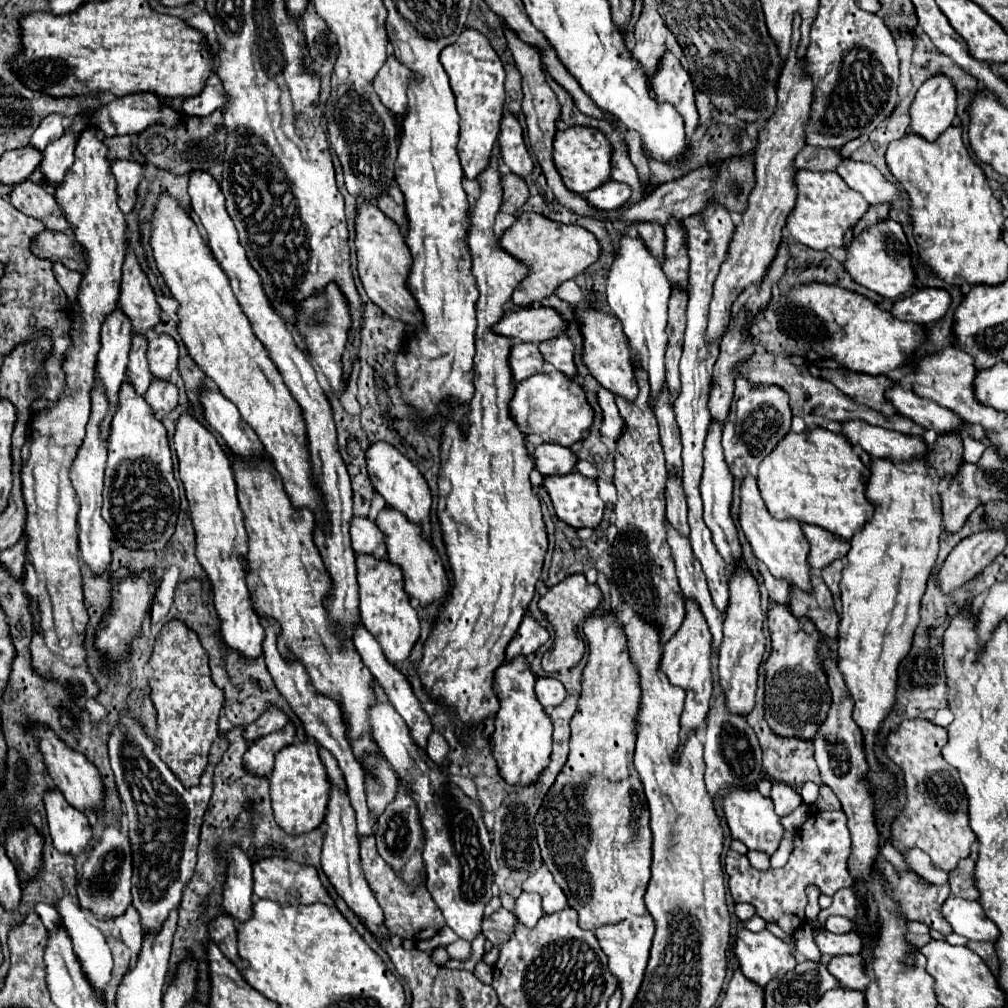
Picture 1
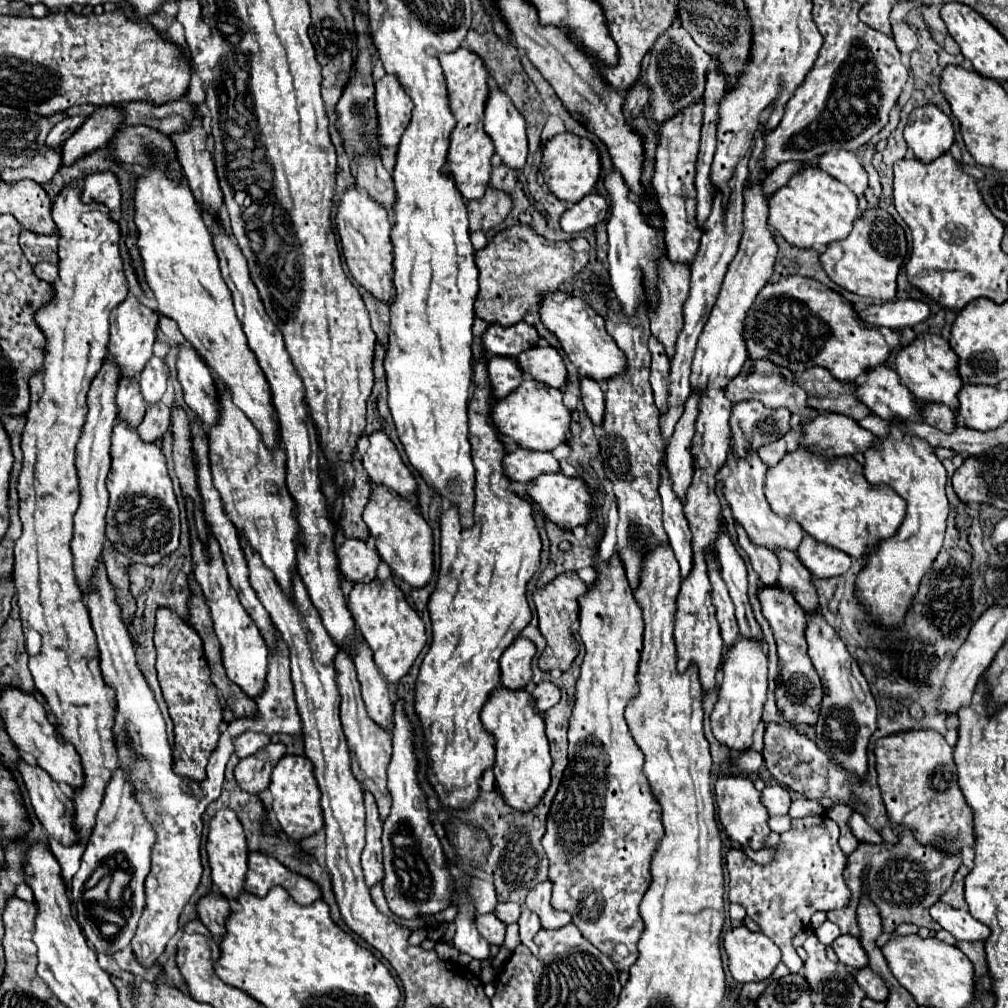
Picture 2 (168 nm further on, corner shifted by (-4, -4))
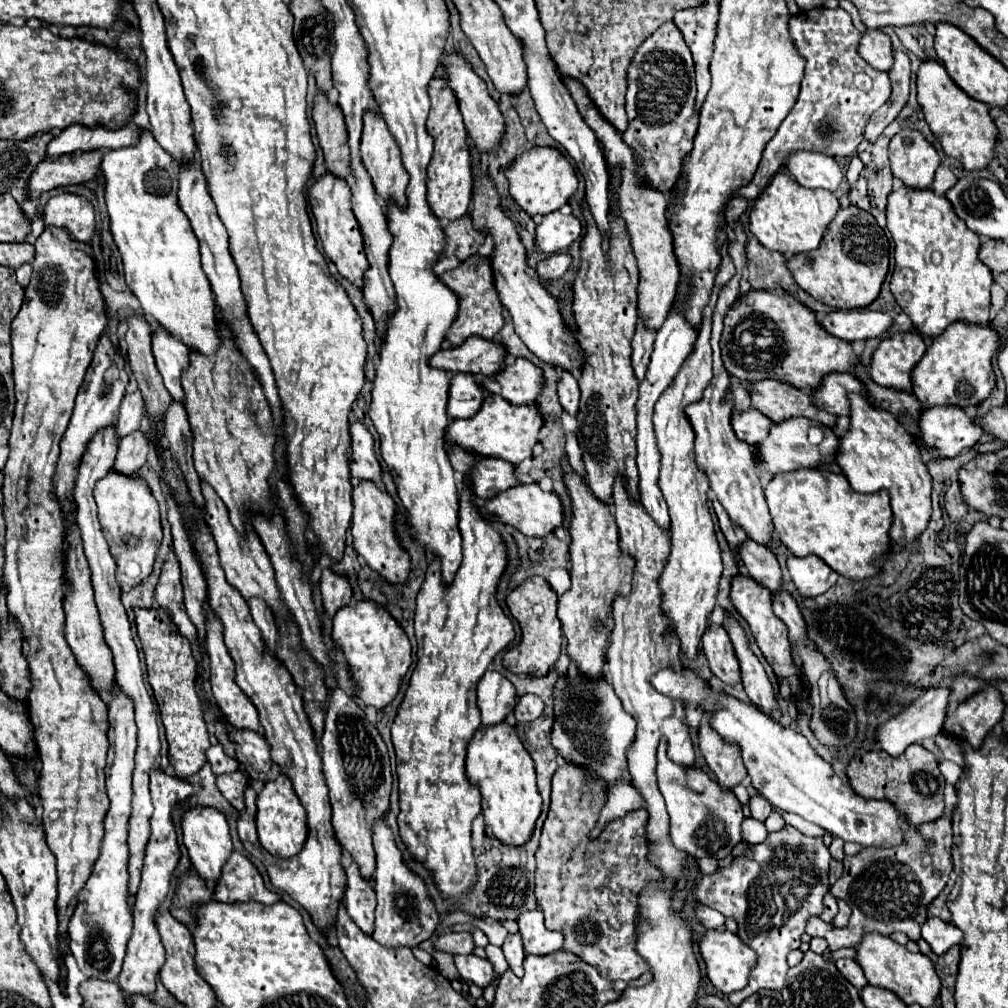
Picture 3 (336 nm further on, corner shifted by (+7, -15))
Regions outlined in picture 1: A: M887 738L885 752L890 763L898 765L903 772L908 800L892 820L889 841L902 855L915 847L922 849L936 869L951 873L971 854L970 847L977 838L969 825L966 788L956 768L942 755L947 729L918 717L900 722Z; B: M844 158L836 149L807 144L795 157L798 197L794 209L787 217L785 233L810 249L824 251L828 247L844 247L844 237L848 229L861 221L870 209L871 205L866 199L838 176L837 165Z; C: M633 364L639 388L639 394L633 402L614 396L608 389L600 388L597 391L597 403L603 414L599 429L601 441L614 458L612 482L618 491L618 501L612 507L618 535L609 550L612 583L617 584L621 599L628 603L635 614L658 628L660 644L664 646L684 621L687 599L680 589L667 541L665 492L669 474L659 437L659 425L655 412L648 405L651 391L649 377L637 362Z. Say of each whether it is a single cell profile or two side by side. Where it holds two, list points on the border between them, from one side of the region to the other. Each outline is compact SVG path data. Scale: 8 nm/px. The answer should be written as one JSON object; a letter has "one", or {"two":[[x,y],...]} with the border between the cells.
{"A":"one","B":{"two":[[797,170],[816,170],[835,171]]},"C":{"two":[[615,396],[615,404],[625,422],[614,446],[614,455]]}}

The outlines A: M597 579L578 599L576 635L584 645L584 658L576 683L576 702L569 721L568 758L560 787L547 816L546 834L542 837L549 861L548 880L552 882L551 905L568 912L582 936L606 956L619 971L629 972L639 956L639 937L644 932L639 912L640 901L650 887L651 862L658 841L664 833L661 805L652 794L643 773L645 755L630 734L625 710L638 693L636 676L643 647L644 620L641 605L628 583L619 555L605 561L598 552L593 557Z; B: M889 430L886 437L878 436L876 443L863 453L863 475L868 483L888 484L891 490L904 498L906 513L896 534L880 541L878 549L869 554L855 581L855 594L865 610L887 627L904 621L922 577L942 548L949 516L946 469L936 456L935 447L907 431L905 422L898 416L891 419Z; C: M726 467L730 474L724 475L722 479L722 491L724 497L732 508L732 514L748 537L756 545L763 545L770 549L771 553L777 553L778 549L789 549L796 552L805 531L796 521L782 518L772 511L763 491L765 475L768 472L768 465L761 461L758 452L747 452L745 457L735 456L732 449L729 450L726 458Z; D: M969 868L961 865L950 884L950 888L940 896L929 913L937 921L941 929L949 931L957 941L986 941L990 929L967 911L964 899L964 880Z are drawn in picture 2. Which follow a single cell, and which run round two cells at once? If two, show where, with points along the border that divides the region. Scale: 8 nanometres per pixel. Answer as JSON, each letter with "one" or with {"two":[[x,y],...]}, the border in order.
{"A":"one","B":"one","C":"one","D":{"two":[[939,900],[946,902],[954,908],[966,909]]}}

